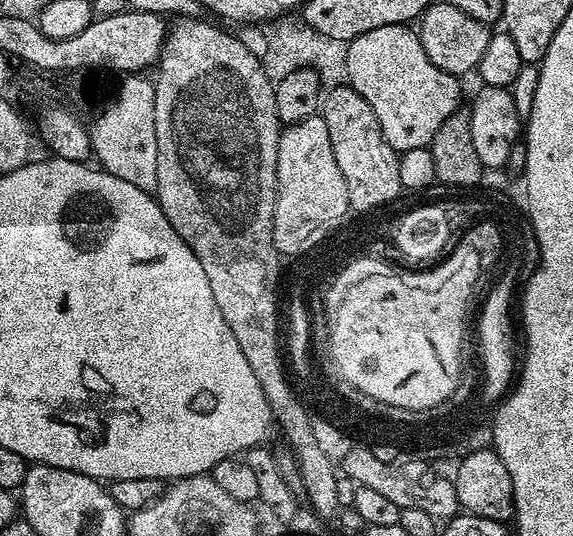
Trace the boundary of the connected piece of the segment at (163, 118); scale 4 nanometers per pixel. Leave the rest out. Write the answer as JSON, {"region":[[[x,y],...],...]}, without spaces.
{"region":[[[181,16],[169,26],[167,39],[164,41],[164,48],[160,54],[160,62],[154,71],[154,82],[156,92],[154,93],[154,137],[158,137],[158,181],[154,192],[156,200],[160,202],[162,213],[166,213],[166,221],[174,225],[178,237],[194,249],[194,257],[202,261],[202,270],[210,280],[210,290],[214,293],[214,305],[222,313],[226,325],[230,325],[230,333],[238,340],[238,349],[246,356],[250,369],[254,369],[254,377],[258,377],[258,385],[262,385],[262,393],[266,393],[268,403],[272,406],[273,412],[284,422],[284,429],[288,433],[288,443],[293,447],[294,458],[298,468],[298,474],[303,483],[303,494],[308,494],[312,507],[324,519],[332,519],[341,510],[337,498],[338,471],[332,468],[332,459],[320,448],[316,440],[317,429],[309,420],[306,420],[304,412],[298,409],[292,396],[287,393],[284,379],[280,377],[279,371],[284,365],[282,358],[282,315],[276,312],[276,282],[280,279],[280,262],[282,256],[272,243],[272,230],[274,229],[274,209],[276,208],[276,170],[278,169],[278,149],[280,148],[280,132],[282,124],[278,117],[278,108],[275,104],[274,83],[268,79],[261,63],[261,56],[240,39],[228,32],[206,22],[203,19],[193,16]]]}

